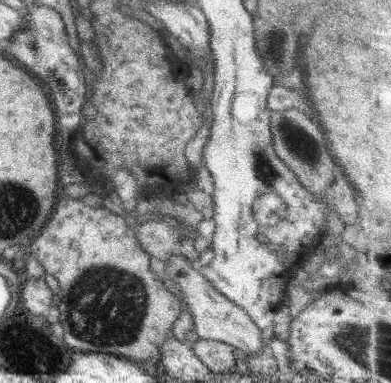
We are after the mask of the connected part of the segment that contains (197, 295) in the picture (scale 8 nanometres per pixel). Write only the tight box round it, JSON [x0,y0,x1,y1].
[165,253,265,357]

